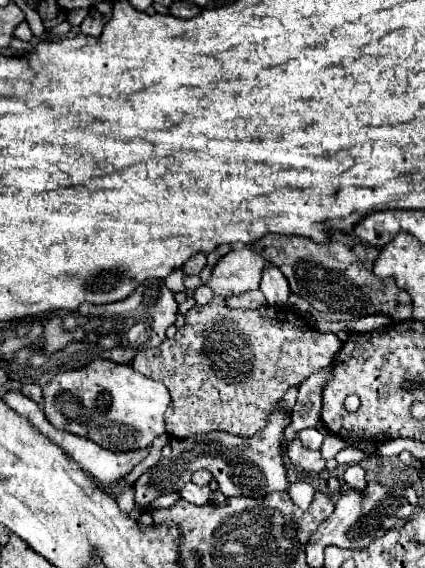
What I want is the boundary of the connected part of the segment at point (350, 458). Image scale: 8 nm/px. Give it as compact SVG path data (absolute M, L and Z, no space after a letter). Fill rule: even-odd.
M350 446L341 450L335 457L339 465L360 463L367 458L368 457L364 452Z

